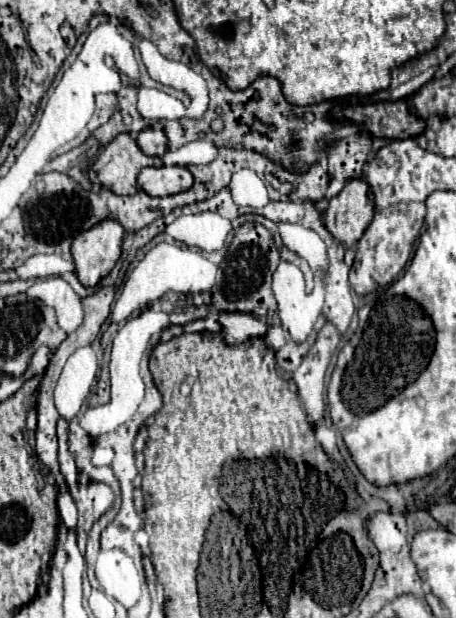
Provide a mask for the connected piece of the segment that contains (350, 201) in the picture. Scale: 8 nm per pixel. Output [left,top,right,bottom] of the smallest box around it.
[324,179,374,247]

